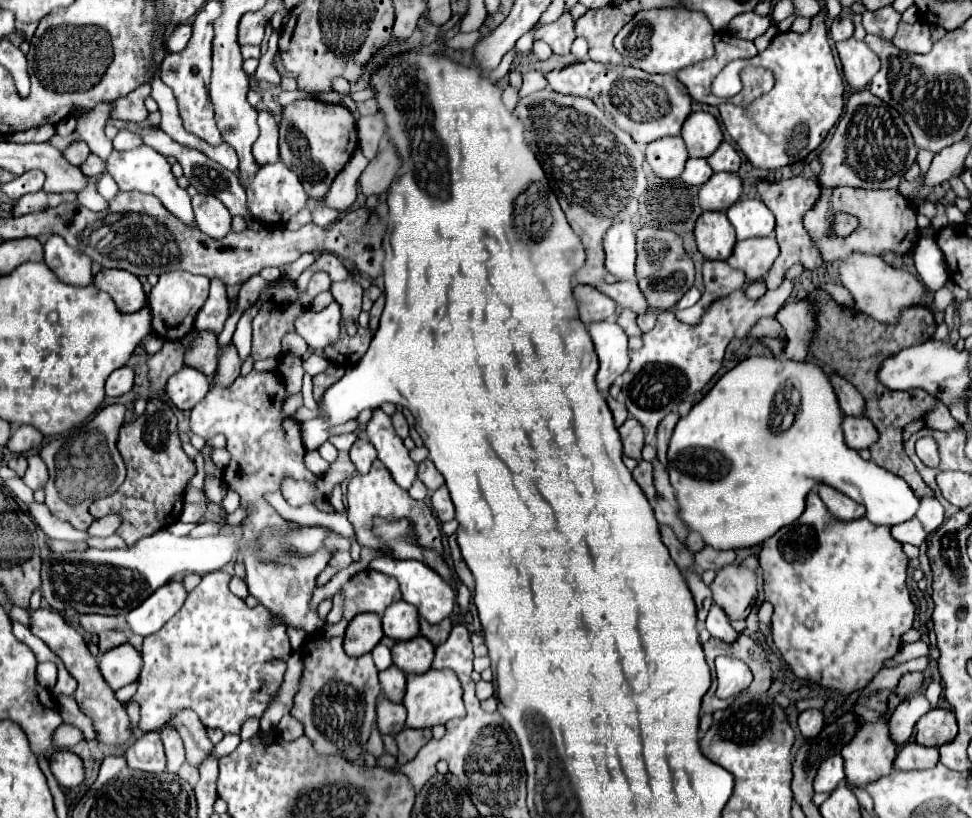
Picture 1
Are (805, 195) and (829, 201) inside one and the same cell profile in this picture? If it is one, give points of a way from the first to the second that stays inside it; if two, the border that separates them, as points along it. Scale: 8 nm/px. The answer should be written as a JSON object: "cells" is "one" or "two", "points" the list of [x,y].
{"cells":"two","points":[[809,176],[814,178],[820,186],[819,199],[803,216],[804,227],[812,238]]}

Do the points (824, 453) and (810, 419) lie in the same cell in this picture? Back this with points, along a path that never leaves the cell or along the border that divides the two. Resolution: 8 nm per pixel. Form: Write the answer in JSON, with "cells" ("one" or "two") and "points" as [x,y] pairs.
{"cells":"one","points":[[823,436]]}

